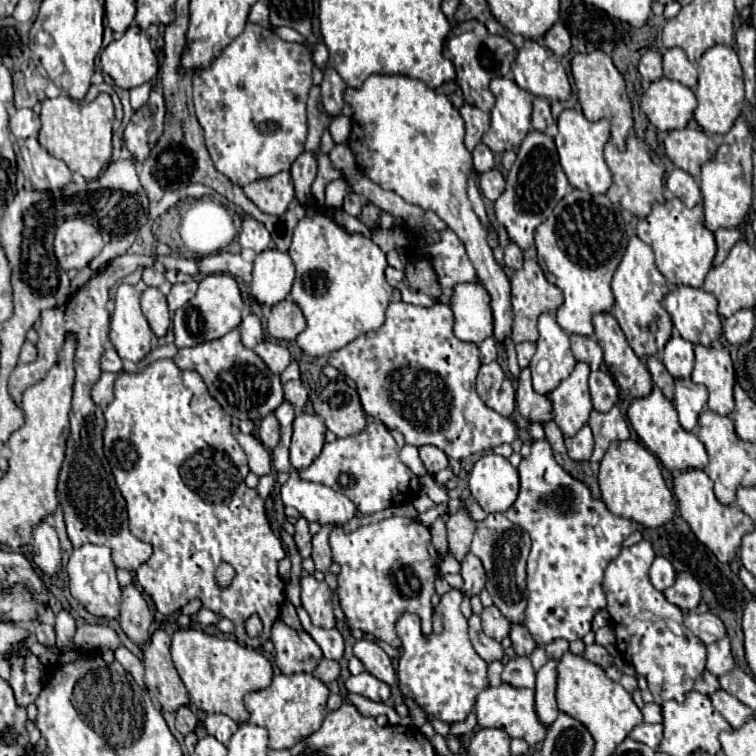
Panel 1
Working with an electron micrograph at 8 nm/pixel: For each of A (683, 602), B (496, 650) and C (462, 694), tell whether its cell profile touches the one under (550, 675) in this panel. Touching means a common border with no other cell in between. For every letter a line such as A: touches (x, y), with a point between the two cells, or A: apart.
A: apart
B: apart
C: apart

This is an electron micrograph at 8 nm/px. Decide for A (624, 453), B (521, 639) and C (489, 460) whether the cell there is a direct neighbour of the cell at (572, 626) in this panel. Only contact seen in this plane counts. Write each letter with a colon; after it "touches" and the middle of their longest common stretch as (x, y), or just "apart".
A: touches (619, 515)
B: touches (530, 633)
C: touches (518, 491)

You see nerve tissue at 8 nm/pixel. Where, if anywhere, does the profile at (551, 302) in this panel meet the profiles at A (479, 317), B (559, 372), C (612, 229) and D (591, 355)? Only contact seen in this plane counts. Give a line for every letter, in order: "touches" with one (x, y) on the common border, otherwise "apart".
A: apart
B: touches (537, 323)
C: touches (561, 293)
D: apart

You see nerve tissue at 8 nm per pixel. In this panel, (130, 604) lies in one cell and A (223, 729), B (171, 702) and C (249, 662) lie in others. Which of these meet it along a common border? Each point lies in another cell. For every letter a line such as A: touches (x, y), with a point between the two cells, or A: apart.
A: apart
B: touches (149, 638)
C: apart

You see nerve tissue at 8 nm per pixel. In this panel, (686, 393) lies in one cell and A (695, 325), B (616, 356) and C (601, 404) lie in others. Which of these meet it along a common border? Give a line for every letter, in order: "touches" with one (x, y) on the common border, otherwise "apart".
A: apart
B: apart
C: apart

